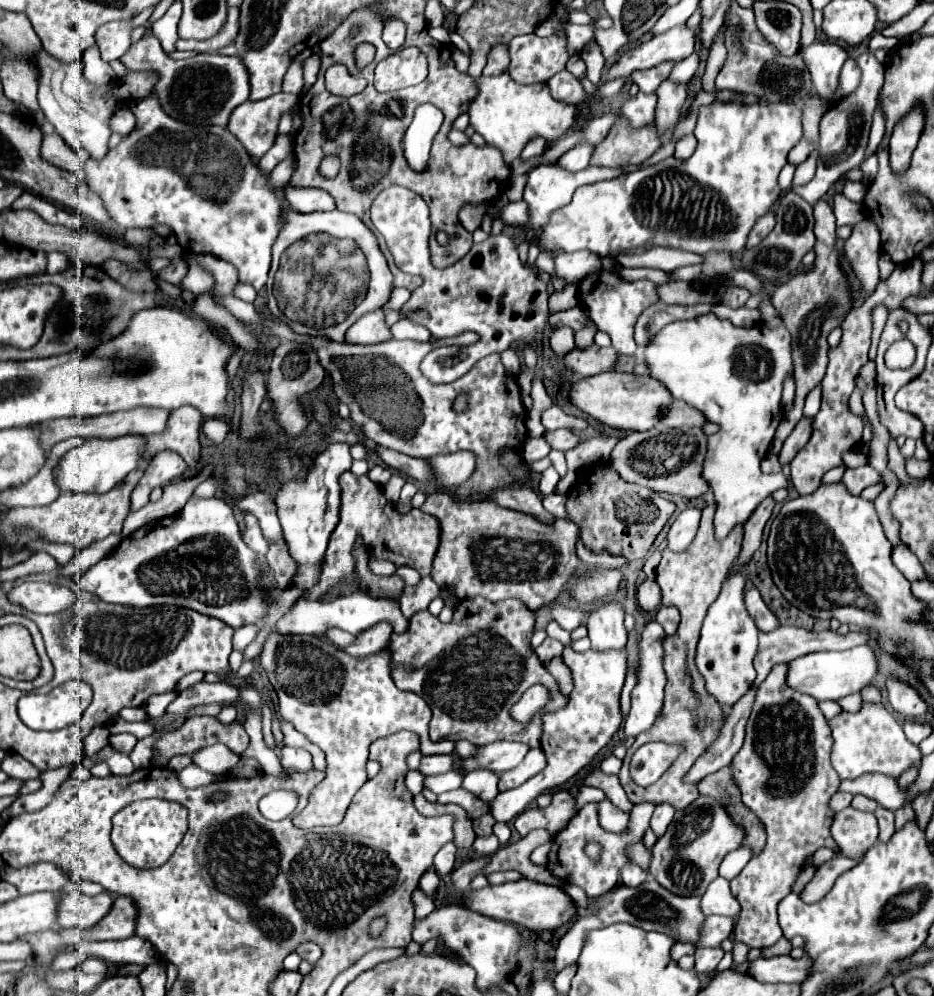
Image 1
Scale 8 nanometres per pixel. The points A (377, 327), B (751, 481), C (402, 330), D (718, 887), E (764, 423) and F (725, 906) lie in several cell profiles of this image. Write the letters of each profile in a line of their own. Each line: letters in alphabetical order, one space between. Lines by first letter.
A
B E
C
D F

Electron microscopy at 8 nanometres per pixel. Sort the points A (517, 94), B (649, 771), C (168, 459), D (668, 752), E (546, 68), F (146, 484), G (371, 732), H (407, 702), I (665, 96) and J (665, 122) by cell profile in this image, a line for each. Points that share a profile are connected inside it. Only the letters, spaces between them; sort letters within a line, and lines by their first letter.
A
B D
C F
E
G H
I J

